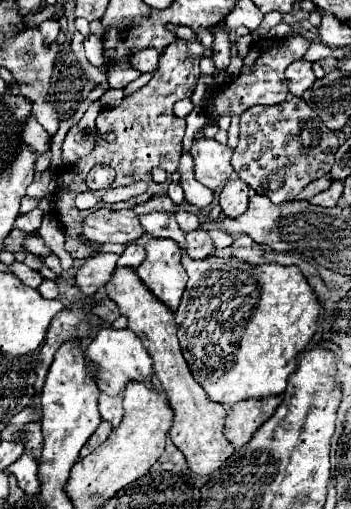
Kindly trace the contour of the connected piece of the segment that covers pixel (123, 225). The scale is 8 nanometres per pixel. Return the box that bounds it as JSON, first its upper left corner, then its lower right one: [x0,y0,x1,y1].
[85,209,145,243]

